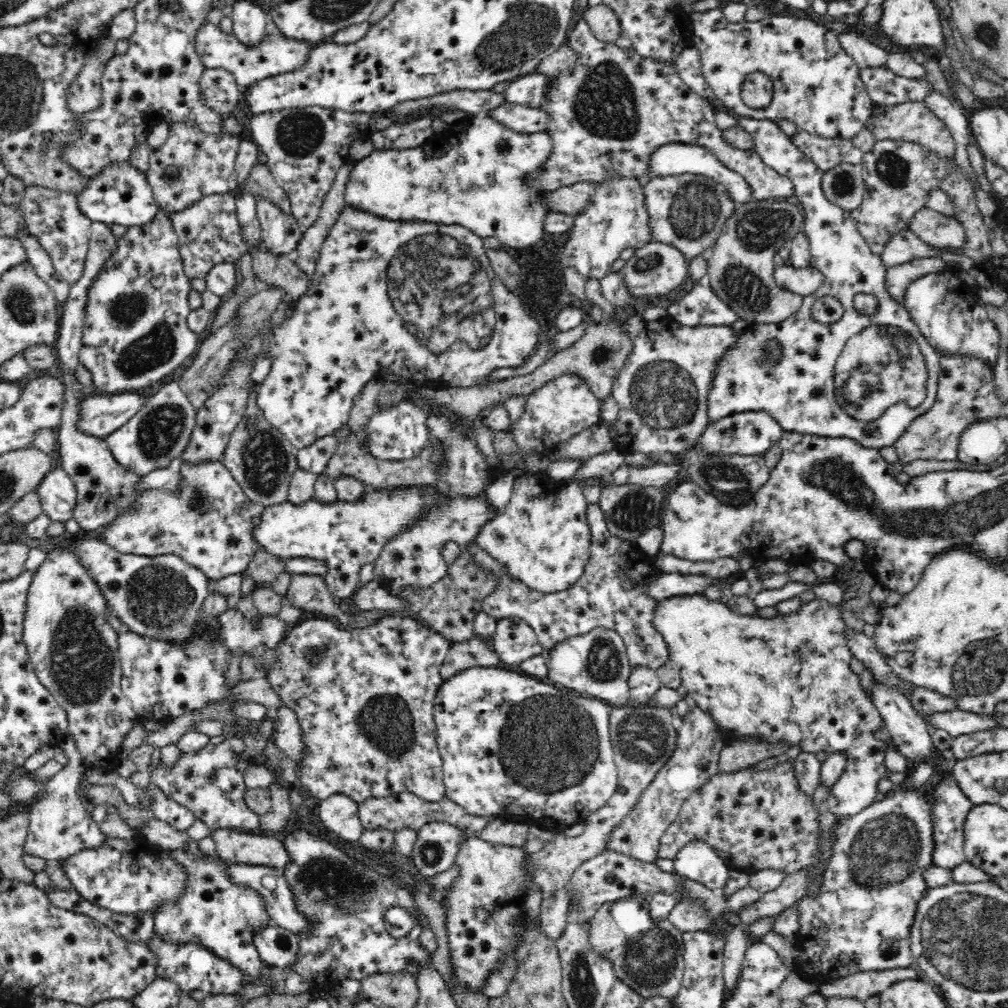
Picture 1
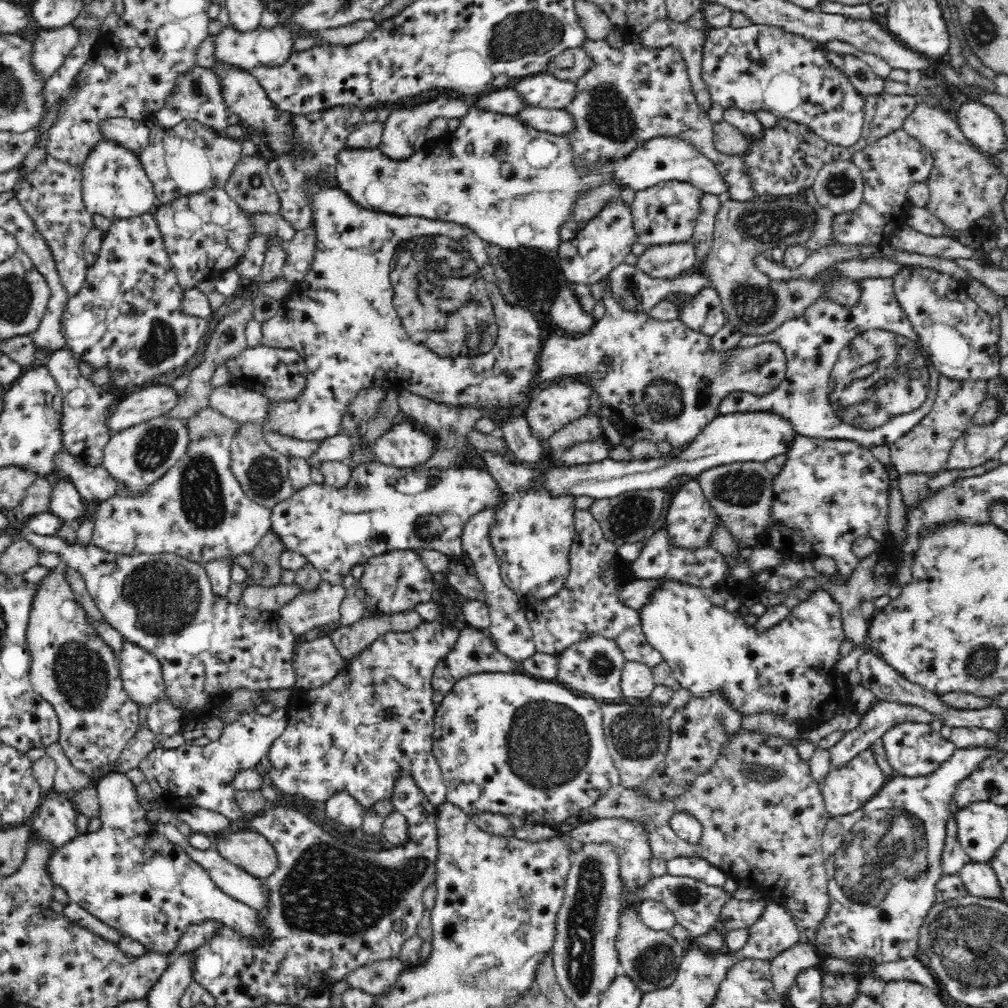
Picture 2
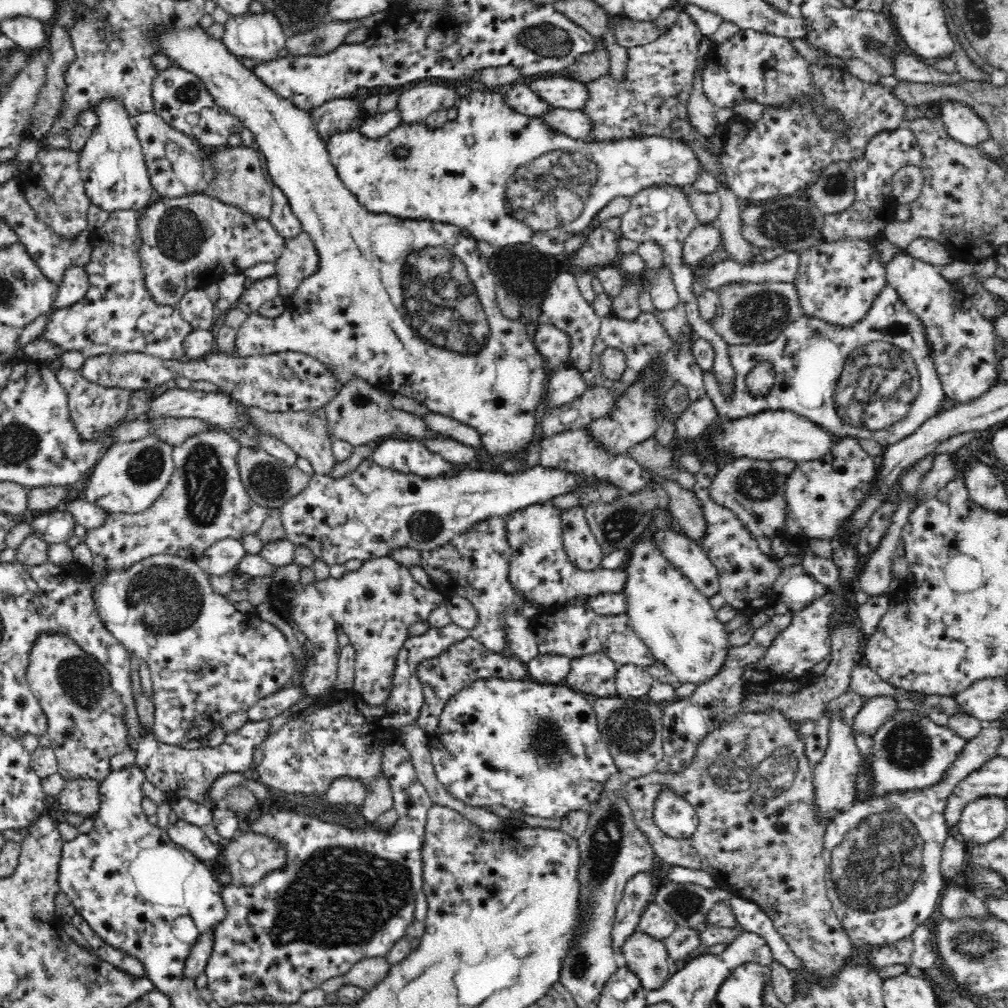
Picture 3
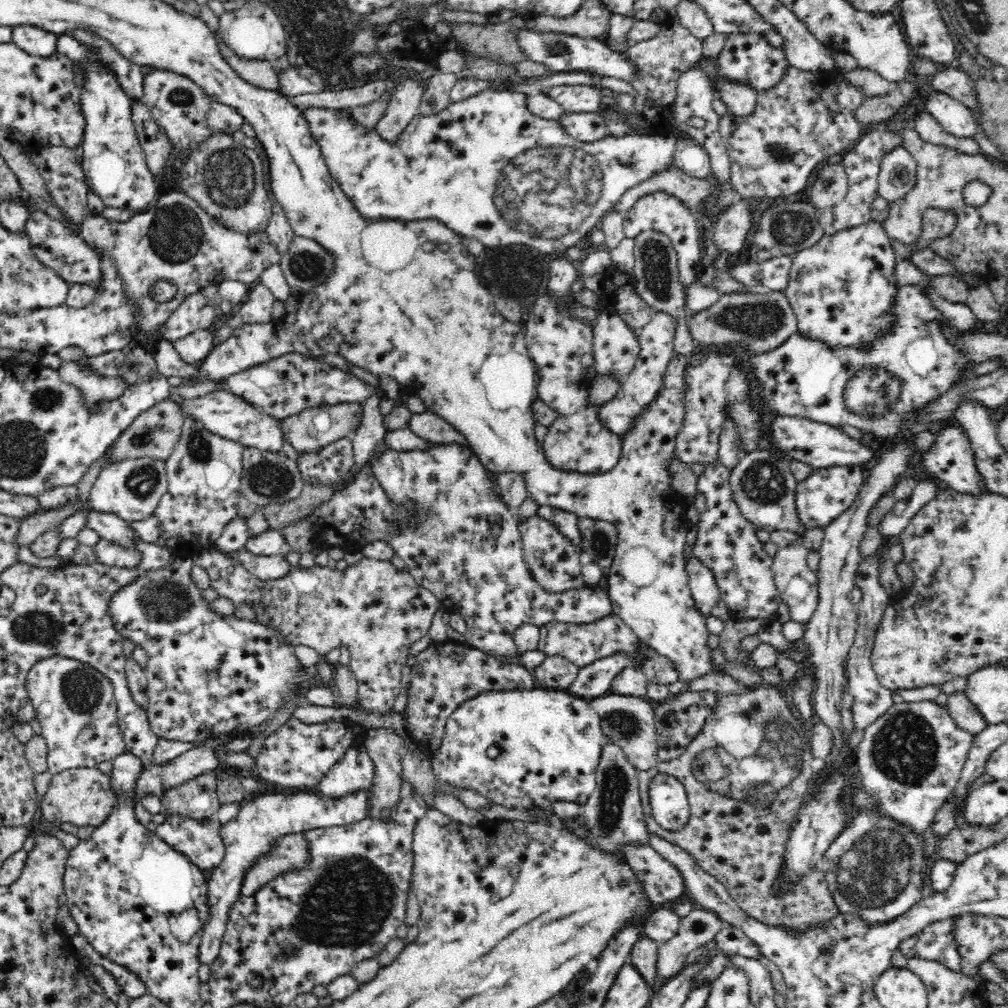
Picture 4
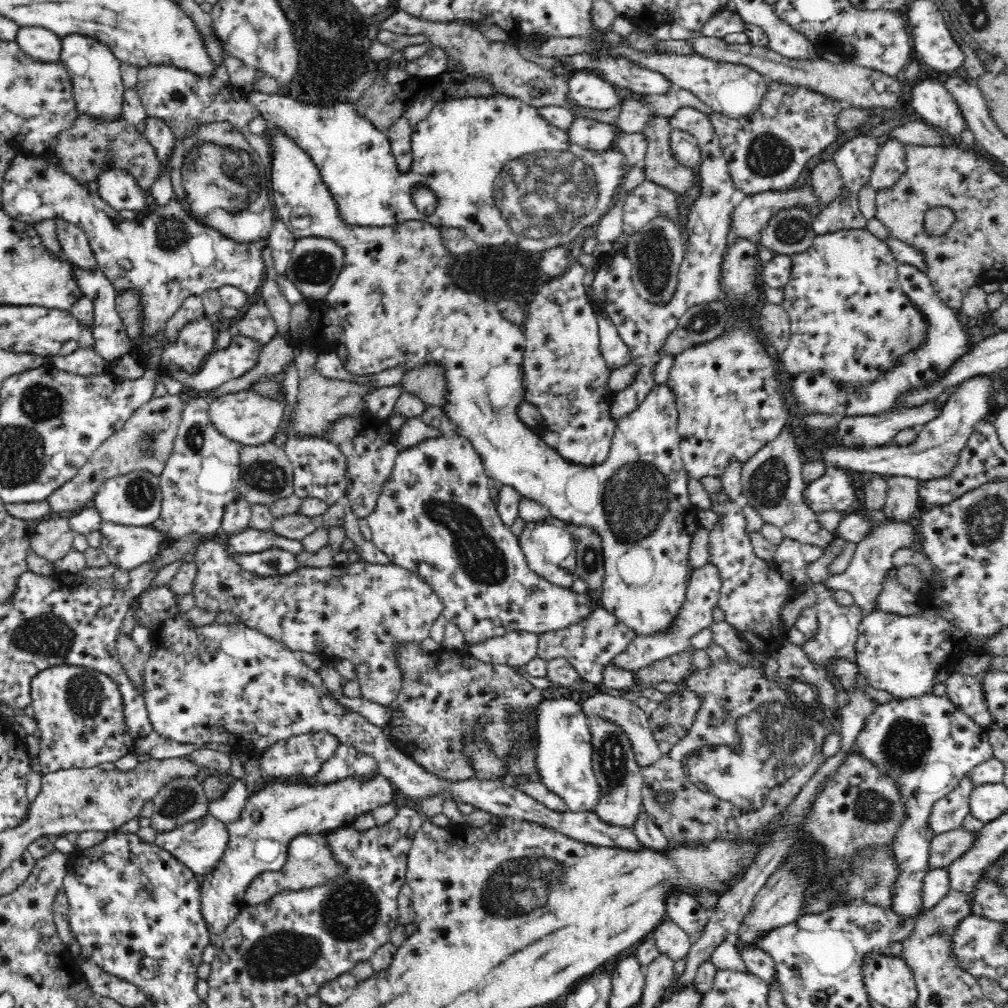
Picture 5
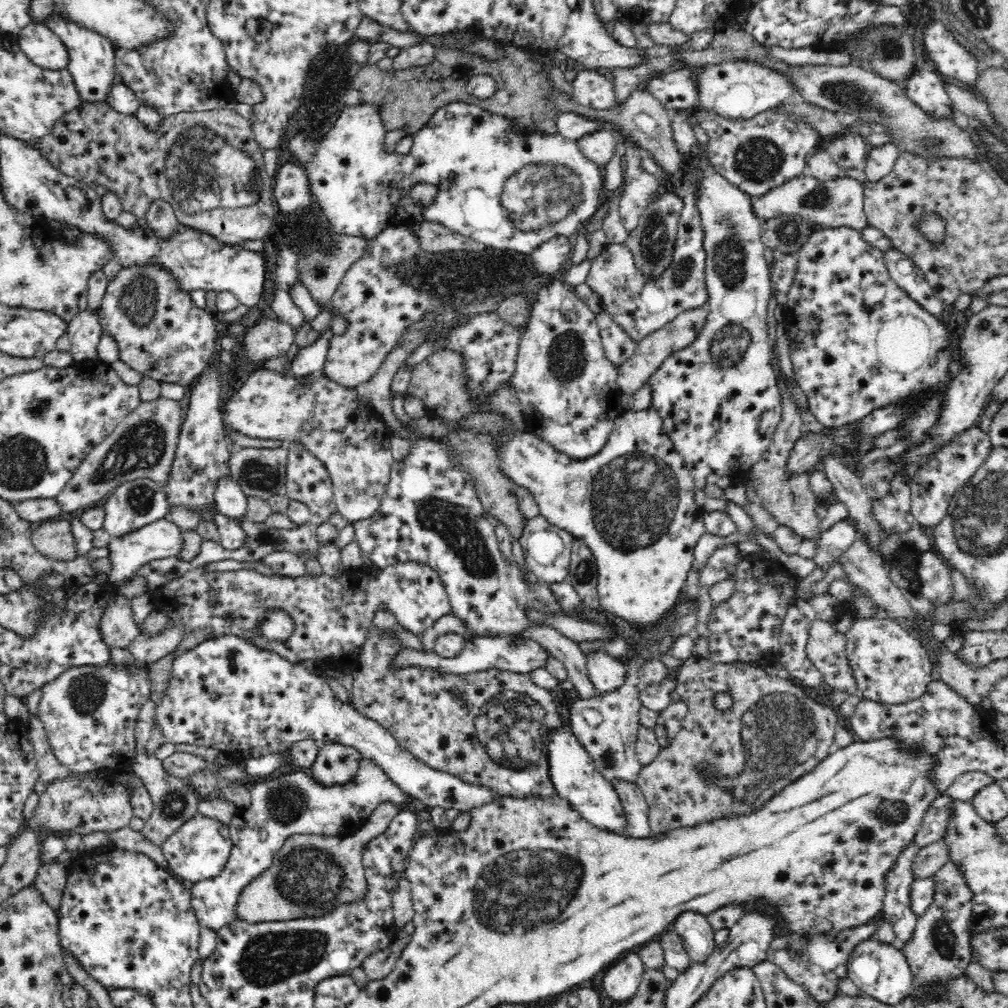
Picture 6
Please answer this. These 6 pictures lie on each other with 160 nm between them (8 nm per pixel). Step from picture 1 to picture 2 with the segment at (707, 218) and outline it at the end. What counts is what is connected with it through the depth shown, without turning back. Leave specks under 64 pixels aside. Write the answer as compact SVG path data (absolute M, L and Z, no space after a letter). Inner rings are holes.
M668 182L635 192L630 205L636 243L651 247L687 242L692 239L702 191L687 182Z

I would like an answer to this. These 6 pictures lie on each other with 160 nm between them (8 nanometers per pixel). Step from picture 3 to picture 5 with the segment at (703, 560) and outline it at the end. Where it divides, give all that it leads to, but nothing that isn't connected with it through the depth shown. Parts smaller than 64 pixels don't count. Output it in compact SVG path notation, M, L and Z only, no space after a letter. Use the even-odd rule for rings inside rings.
M708 562L700 568L692 570L684 604L680 606L678 616L672 620L672 624L668 628L660 630L660 632L654 632L654 634L636 635L627 646L627 649L616 656L616 658L613 658L611 663L632 671L648 666L648 664L653 662L664 660L669 656L683 653L684 650L690 647L690 638L713 623L712 608L719 601L721 584L719 568L713 562Z

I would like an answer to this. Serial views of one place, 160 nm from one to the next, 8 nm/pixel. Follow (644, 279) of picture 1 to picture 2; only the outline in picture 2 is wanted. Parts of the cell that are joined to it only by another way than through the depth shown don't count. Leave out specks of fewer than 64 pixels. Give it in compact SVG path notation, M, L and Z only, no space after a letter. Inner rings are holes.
M692 239L668 245L648 247L636 267L652 278L675 279L696 268L696 245Z

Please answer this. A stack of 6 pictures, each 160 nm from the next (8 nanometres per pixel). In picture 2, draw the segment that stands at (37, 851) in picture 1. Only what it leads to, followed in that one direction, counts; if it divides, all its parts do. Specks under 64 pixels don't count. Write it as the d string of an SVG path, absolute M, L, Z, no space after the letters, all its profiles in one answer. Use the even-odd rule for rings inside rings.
M50 791L44 794L44 800L28 825L46 839L52 849L58 849L80 835L76 829L78 815L69 794Z

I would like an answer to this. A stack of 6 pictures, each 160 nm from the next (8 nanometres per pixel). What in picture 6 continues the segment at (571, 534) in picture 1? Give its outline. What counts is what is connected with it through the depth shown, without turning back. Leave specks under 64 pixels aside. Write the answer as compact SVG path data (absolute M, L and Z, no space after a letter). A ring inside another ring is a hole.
M544 516L528 519L522 536L519 538L527 569L535 574L541 583L555 584L568 576L572 543L575 538L568 532L550 524Z

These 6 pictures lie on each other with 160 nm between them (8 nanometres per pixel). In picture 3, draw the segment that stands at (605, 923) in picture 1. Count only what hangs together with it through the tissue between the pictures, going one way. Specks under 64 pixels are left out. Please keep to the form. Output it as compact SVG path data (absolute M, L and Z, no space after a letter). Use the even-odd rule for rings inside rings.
M640 931L626 939L621 948L621 962L640 979L646 991L661 988L671 978L663 941Z

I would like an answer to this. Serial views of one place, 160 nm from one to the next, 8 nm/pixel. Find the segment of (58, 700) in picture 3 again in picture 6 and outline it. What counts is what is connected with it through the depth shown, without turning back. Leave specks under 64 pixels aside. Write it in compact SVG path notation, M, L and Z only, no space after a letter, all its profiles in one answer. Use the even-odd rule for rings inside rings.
M138 659L134 664L75 666L65 670L52 682L44 684L37 718L44 724L48 743L58 762L72 773L111 772L119 762L135 758L135 730L138 714L151 698L151 680L147 664Z

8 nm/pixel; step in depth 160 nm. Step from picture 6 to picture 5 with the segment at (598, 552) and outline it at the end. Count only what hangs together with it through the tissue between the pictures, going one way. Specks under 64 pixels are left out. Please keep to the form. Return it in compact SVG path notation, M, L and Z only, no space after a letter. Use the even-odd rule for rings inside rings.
M274 127L267 128L265 132L269 139L270 145L273 147L273 160L271 167L272 180L272 200L276 204L275 212L281 222L290 230L290 233L296 238L302 237L321 237L330 238L336 241L338 245L344 247L344 264L341 268L339 277L336 279L334 286L330 290L328 296L324 300L315 302L312 306L312 314L310 322L312 326L310 329L302 333L295 334L294 337L289 337L289 342L302 344L308 346L314 352L318 351L324 353L333 350L333 345L342 343L346 346L346 362L343 361L345 372L350 376L366 376L372 374L380 374L384 370L404 367L406 371L414 369L416 366L436 364L446 367L447 380L447 403L443 411L450 417L450 420L457 426L459 435L467 438L478 453L480 460L484 464L487 475L491 478L500 480L502 484L514 487L521 496L525 496L529 500L538 502L549 511L549 516L555 519L564 521L566 525L572 524L576 526L586 526L592 531L598 533L600 543L602 543L602 552L604 557L604 578L601 584L600 603L602 608L617 616L626 626L630 627L637 635L654 634L660 632L664 628L668 628L672 624L672 620L678 616L680 606L684 604L685 594L689 578L691 577L691 566L689 564L689 550L693 534L700 528L697 521L697 513L700 511L695 505L692 505L689 500L688 490L688 471L684 468L681 457L680 435L678 434L677 424L678 411L674 405L674 393L668 389L668 385L658 385L654 387L648 396L641 402L636 410L618 418L615 428L613 440L610 444L608 458L598 464L598 466L586 466L576 464L560 456L553 448L550 448L544 440L538 436L534 429L526 426L520 419L518 419L518 407L524 401L524 372L523 372L523 357L525 347L525 334L522 326L515 325L513 322L506 320L502 313L497 308L497 304L483 300L476 296L476 294L466 293L464 290L457 288L452 283L450 278L450 264L456 262L454 255L448 253L442 245L440 232L437 227L426 222L420 221L405 221L398 226L361 228L360 226L347 226L340 217L338 217L338 209L334 203L332 193L328 191L328 187L320 177L320 170L314 165L314 161L310 159L308 154L304 152L302 147L298 147L288 135L284 135L282 131L276 131Z

